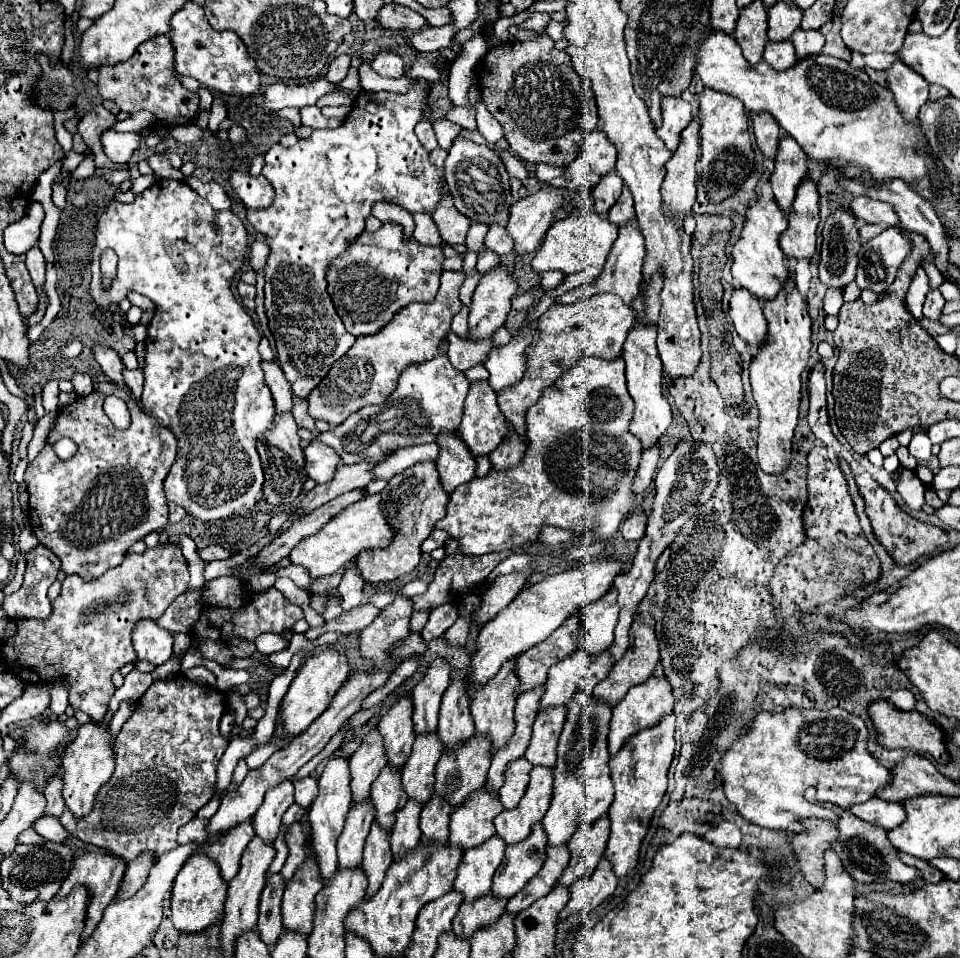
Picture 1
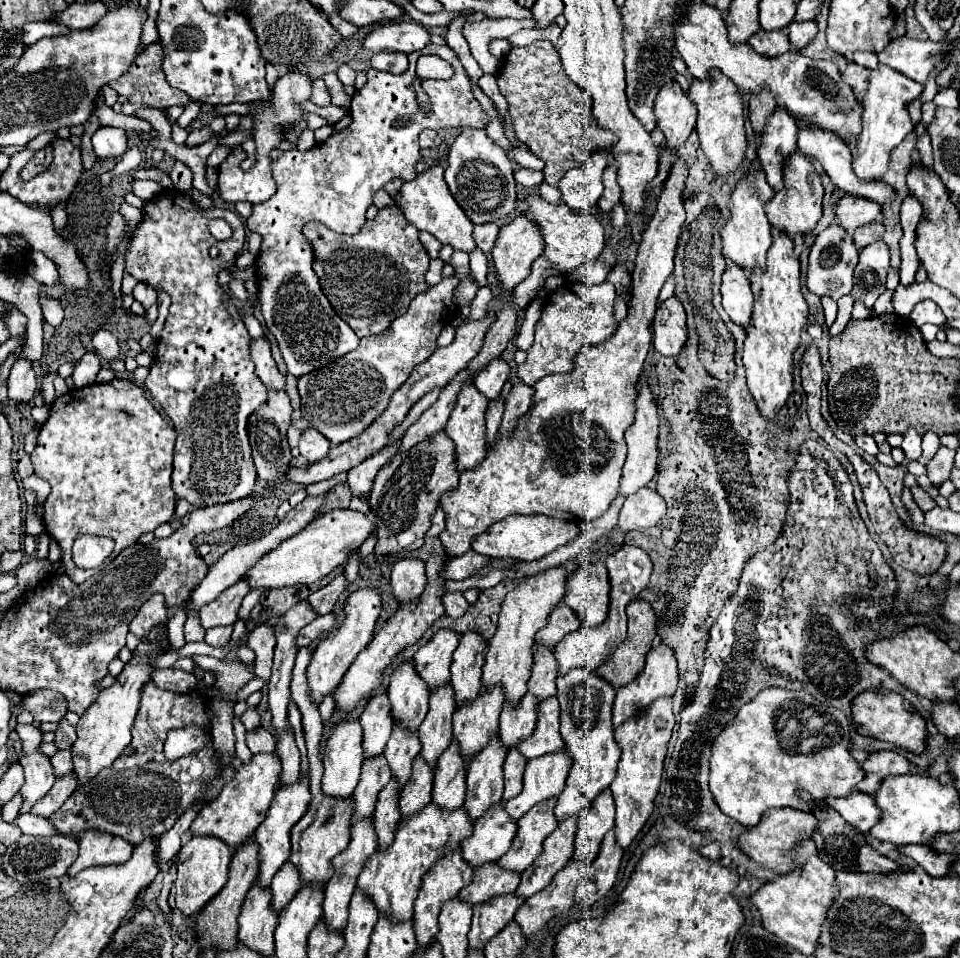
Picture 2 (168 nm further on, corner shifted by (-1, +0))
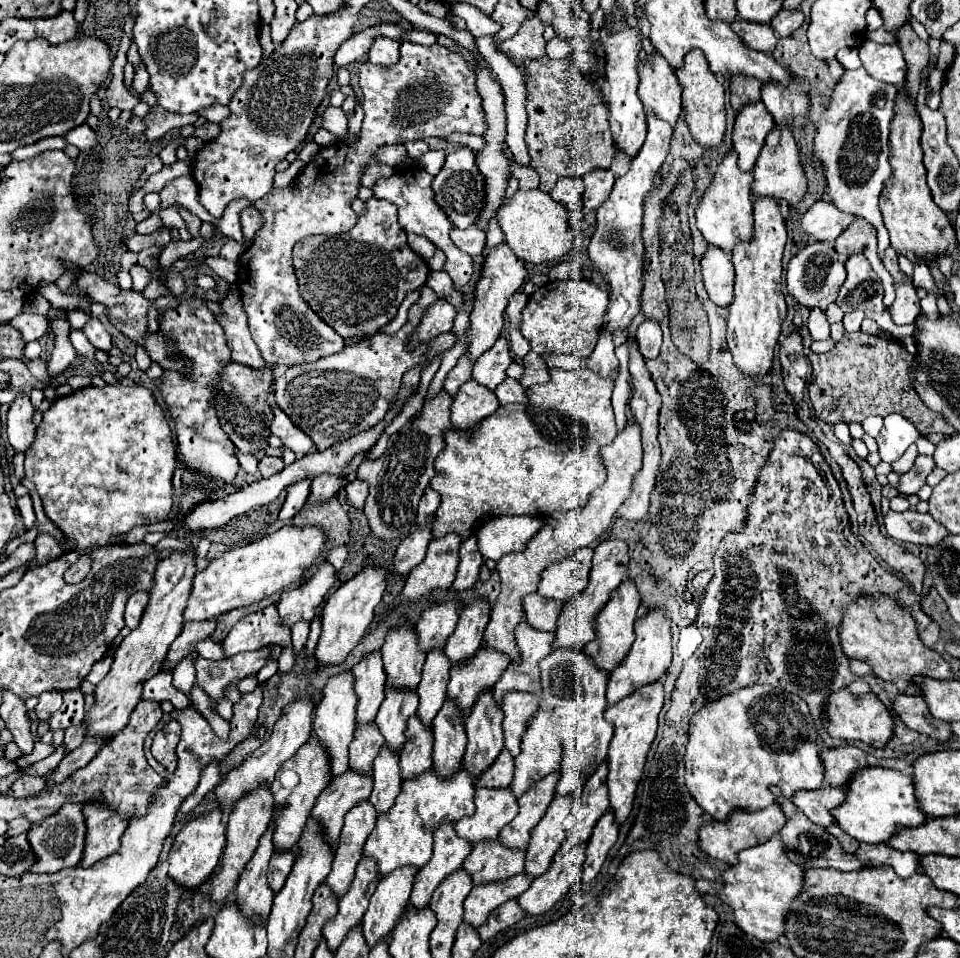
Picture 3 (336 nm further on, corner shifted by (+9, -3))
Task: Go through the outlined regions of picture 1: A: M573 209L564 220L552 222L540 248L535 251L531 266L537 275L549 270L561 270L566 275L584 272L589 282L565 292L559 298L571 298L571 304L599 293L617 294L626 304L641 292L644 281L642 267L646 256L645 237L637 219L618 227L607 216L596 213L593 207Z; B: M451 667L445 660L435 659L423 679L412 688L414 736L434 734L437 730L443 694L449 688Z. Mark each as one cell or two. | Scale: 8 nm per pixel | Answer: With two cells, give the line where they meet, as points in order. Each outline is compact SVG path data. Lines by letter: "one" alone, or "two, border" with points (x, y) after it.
A: two, border (619, 227), (616, 240), (612, 244), (602, 270), (595, 278), (589, 280)
B: one

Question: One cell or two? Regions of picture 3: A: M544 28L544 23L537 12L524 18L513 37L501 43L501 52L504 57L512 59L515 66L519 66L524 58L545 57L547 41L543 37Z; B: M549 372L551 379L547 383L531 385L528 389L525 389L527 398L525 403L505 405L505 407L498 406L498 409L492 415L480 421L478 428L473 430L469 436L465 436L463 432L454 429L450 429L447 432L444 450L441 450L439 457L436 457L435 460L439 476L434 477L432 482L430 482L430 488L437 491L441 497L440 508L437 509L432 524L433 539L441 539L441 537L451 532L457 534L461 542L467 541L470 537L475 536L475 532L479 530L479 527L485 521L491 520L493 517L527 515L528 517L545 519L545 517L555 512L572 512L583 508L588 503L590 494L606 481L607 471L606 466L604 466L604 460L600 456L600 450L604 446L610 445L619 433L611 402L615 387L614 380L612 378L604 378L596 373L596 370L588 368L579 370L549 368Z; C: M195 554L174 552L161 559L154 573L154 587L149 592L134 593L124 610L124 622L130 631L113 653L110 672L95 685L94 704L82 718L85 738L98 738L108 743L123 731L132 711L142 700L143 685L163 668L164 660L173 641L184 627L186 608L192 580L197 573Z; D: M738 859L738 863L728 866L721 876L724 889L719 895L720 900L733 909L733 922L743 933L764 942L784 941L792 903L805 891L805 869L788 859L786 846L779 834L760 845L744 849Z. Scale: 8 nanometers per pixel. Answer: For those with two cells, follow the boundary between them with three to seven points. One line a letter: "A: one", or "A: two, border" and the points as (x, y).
A: one
B: one
C: two, border (149, 592), (149, 599), (140, 620), (131, 629)
D: one

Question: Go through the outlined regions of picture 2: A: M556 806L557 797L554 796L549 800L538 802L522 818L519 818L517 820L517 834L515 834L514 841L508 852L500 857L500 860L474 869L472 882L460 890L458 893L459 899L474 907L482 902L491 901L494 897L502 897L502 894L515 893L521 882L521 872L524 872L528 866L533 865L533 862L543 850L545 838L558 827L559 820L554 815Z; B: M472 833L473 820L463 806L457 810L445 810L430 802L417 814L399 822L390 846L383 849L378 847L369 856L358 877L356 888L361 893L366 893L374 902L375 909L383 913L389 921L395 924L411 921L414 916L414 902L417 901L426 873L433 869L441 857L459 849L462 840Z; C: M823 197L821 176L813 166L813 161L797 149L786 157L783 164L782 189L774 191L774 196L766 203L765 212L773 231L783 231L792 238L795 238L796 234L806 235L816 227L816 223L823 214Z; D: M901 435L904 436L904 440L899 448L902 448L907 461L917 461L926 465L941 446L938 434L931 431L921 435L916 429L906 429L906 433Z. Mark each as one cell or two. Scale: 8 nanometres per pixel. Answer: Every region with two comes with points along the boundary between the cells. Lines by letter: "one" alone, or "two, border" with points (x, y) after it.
A: two, border (497, 861), (503, 868), (520, 873)
B: one
C: one
D: two, border (921, 435), (921, 453), (917, 461)

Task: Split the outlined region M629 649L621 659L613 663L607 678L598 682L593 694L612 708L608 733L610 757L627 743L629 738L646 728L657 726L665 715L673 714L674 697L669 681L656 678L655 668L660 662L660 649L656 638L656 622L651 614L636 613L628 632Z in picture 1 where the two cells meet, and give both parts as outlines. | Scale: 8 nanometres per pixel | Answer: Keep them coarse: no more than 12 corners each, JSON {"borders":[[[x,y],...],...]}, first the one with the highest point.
{"borders":[[[636,613],[630,646],[593,689],[612,709],[660,662],[656,622]],[[665,677],[632,686],[612,709],[610,757],[673,714]]]}

